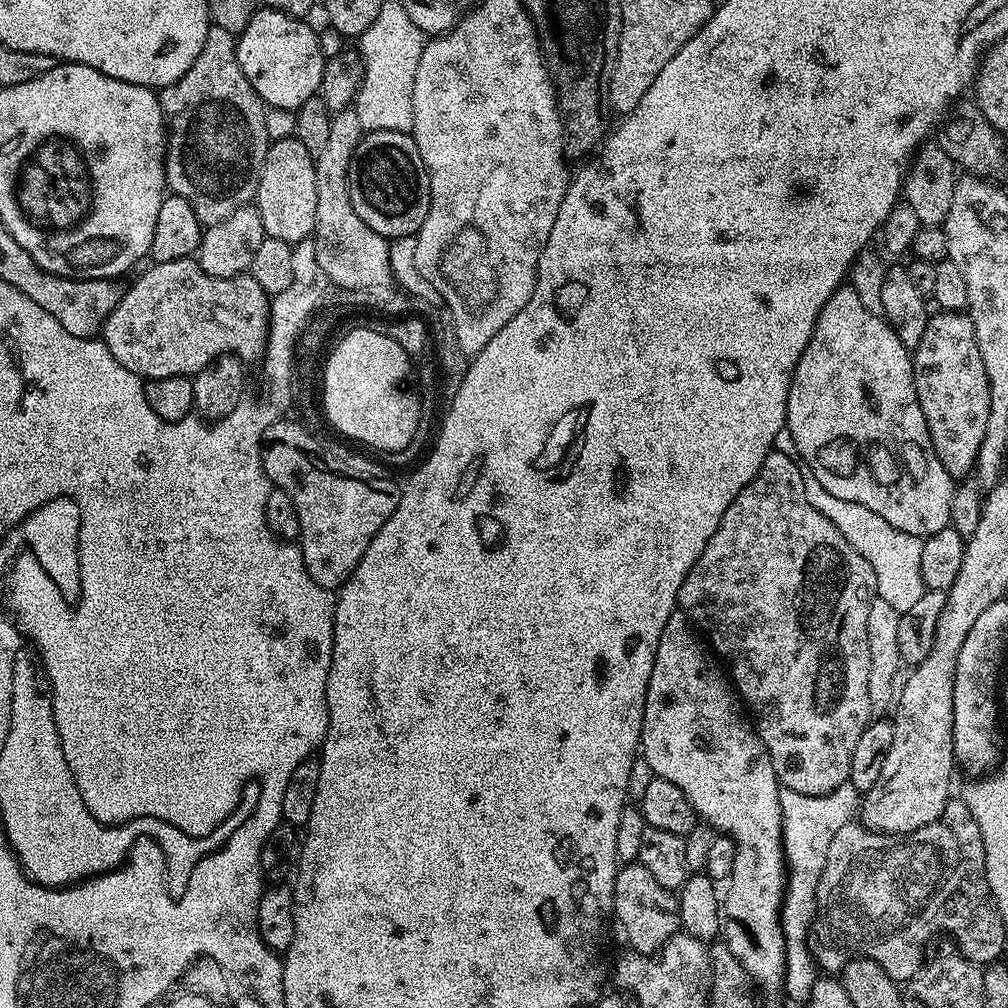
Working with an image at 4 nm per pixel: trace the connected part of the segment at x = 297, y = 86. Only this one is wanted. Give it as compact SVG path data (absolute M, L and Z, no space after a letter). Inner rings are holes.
M261 6L250 18L246 30L238 34L238 66L242 66L242 74L246 74L250 86L254 86L269 109L295 110L319 93L325 59L317 29L312 29L308 22Z

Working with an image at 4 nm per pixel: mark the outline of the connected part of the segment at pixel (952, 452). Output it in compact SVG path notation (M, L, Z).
M940 310L929 315L926 330L922 330L922 338L911 353L911 358L914 390L918 398L918 406L922 406L926 426L930 430L930 442L934 446L934 454L938 454L938 462L946 466L952 477L967 477L976 467L976 459L985 437L986 420L990 411L990 386L987 382L986 367L982 364L982 354L978 352L978 344L975 342L974 323L967 311Z

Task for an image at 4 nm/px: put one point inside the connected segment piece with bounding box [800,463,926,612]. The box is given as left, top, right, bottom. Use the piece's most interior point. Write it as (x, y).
(896, 557)

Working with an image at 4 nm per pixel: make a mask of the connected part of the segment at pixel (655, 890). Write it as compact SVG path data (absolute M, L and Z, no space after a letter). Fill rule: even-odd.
M640 863L623 865L616 873L612 912L614 920L620 923L624 936L628 939L627 947L644 956L659 952L660 947L681 931L680 915L676 905L677 897L669 889L663 888L646 866Z

